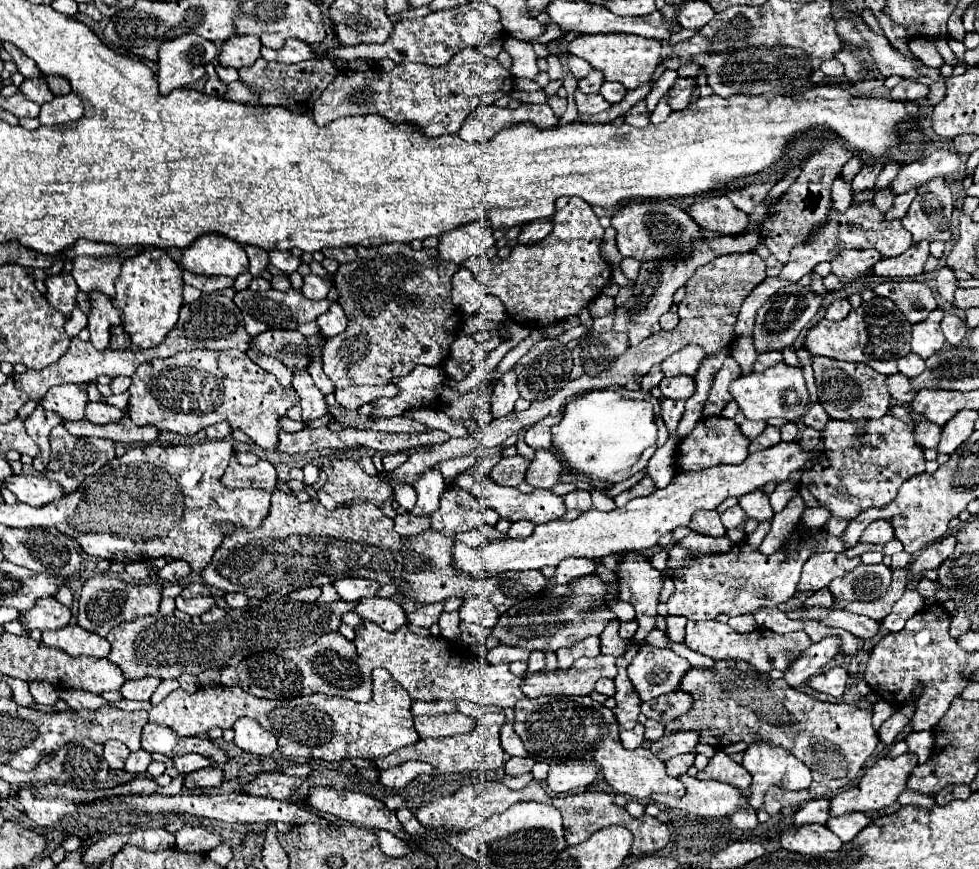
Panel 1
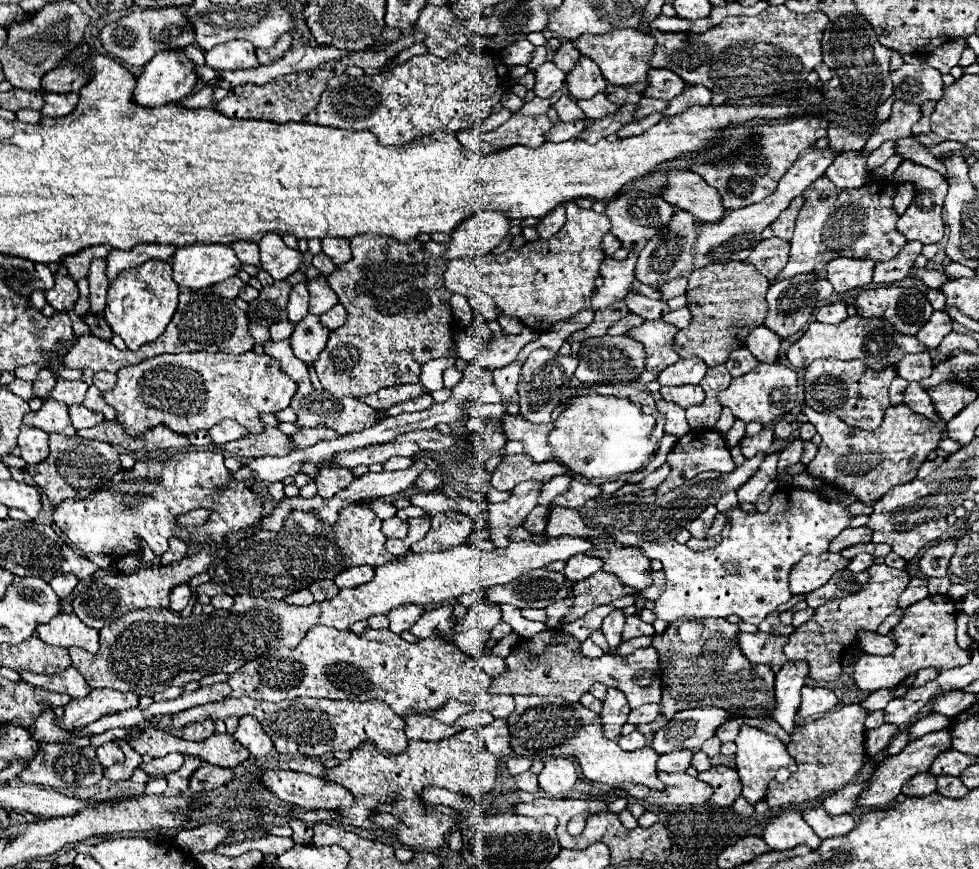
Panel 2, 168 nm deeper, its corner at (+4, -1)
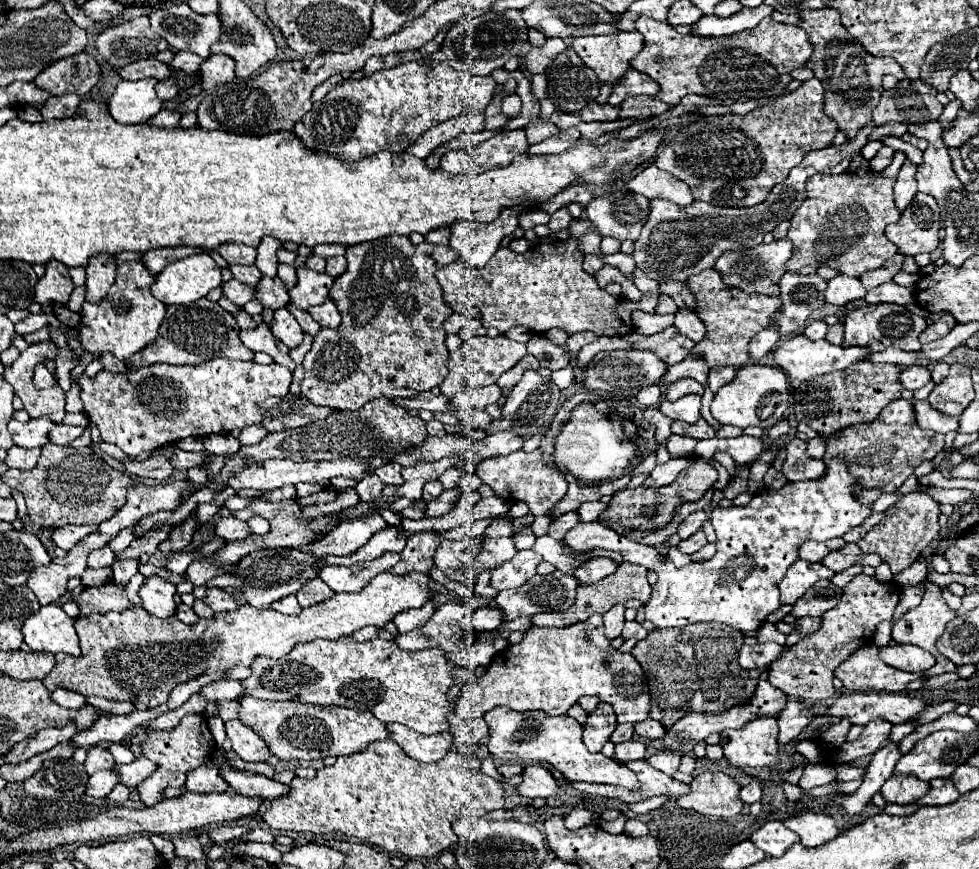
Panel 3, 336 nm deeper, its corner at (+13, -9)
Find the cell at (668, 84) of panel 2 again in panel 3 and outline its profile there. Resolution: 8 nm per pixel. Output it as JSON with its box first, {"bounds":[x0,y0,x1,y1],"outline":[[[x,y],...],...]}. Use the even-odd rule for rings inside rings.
{"bounds":[609,68,659,106],"outline":[[[631,68],[625,74],[625,78],[619,84],[615,84],[613,94],[609,96],[609,104],[619,106],[621,102],[625,102],[631,96],[641,96],[641,94],[657,96],[657,92],[659,92],[657,82],[651,76],[645,76],[643,72],[637,72],[637,70]]]}

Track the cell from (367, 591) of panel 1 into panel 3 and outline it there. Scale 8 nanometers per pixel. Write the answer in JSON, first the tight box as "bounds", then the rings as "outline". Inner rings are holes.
{"bounds":[319,552,399,592],"outline":[[[387,552],[381,558],[367,560],[355,566],[325,566],[319,578],[333,590],[333,592],[357,592],[367,582],[383,570],[389,570],[399,560],[399,554]]]}

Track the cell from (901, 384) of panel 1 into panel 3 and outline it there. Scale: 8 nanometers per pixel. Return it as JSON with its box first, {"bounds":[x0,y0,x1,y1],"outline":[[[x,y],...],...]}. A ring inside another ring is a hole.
{"bounds":[913,400,959,434],"outline":[[[913,400],[913,410],[915,410],[915,420],[919,428],[931,428],[939,434],[947,434],[951,430],[957,430],[959,418],[957,416],[945,416],[929,406],[927,400]]]}

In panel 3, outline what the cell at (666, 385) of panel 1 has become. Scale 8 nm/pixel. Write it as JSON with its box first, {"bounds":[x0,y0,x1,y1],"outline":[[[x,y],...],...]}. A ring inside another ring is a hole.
{"bounds":[657,394,701,424],"outline":[[[689,394],[689,396],[683,396],[681,400],[675,400],[675,402],[669,402],[669,400],[663,400],[657,404],[657,410],[661,414],[665,414],[667,418],[671,420],[683,420],[683,422],[689,422],[689,424],[695,424],[699,420],[699,410],[701,410],[701,396],[697,394]]]}

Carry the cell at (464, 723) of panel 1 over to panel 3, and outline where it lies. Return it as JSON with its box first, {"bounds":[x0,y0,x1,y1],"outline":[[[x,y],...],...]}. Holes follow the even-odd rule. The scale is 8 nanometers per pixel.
{"bounds":[387,724,453,762],"outline":[[[387,724],[387,730],[389,730],[391,740],[395,740],[411,758],[421,760],[421,762],[437,762],[453,746],[449,732],[425,736],[425,734],[413,732],[411,728],[403,724]]]}

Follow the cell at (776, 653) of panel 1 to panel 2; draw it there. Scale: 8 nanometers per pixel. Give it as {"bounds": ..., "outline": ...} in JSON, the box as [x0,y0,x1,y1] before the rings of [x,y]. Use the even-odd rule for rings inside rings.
{"bounds":[740,632,788,666],"outline":[[[764,632],[742,634],[740,648],[752,664],[784,666],[786,656],[782,656],[782,648],[784,648],[786,640],[788,640],[788,636],[776,636],[776,634],[764,634]]]}

